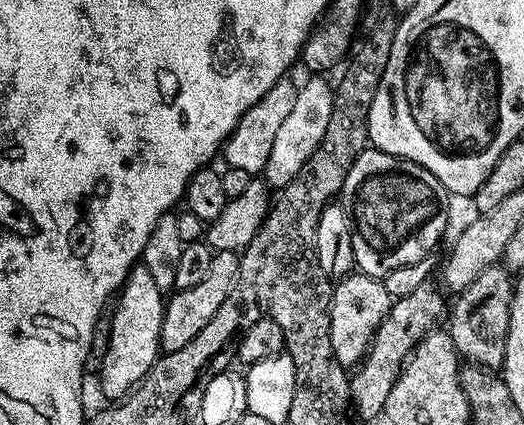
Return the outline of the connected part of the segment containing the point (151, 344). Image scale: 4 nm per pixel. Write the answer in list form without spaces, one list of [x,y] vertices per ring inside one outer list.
[[[136,266],[131,269],[123,287],[119,289],[114,304],[115,313],[109,316],[111,337],[108,339],[108,349],[105,350],[97,379],[99,388],[108,396],[108,401],[118,402],[136,388],[145,374],[149,374],[153,362],[161,354],[159,339],[165,294],[157,286],[157,282],[153,282],[147,267]]]

